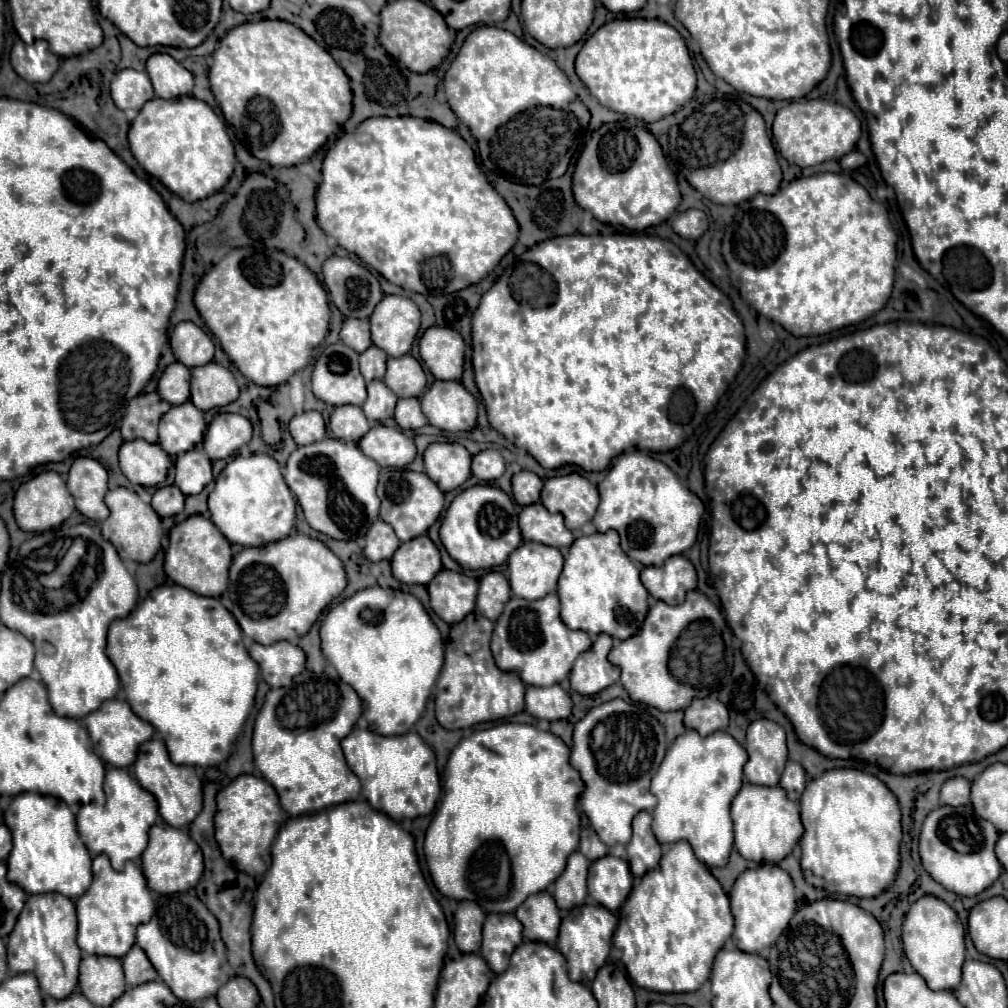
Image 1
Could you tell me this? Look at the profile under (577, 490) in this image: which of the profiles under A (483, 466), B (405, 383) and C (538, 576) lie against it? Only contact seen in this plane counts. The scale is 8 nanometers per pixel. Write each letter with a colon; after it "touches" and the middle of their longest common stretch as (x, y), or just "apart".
A: apart
B: apart
C: apart

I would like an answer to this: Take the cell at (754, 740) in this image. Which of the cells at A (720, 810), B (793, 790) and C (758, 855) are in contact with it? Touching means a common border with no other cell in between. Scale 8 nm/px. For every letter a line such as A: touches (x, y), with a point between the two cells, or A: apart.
A: touches (745, 761)
B: touches (783, 771)
C: touches (759, 784)

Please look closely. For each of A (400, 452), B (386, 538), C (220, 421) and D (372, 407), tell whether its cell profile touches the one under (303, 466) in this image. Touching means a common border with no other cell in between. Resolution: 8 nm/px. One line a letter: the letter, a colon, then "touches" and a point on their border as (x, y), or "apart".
A: touches (371, 458)
B: touches (369, 527)
C: apart
D: apart

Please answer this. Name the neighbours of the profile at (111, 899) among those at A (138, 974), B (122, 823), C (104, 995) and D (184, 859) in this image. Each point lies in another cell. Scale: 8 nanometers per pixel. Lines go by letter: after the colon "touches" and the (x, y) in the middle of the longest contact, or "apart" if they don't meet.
A: touches (128, 950)
B: touches (110, 862)
C: touches (101, 954)
D: touches (144, 879)

